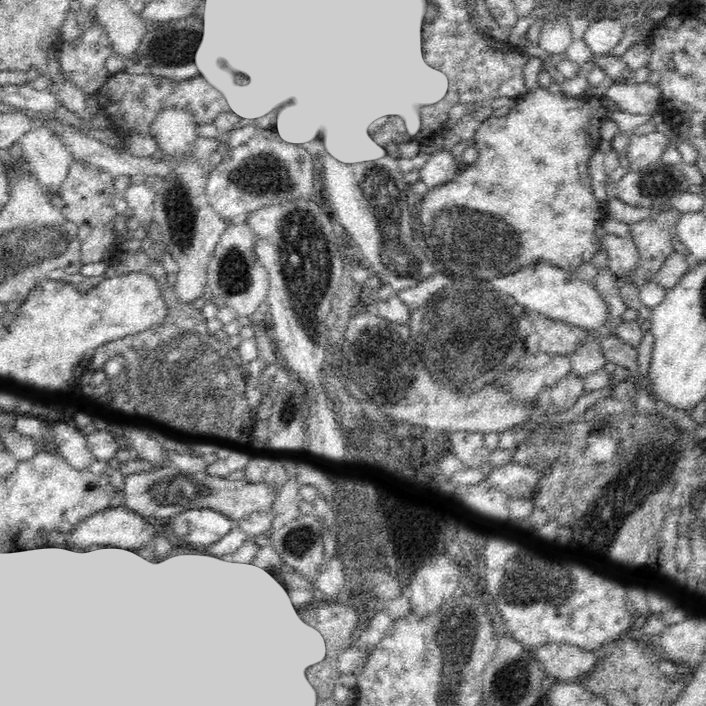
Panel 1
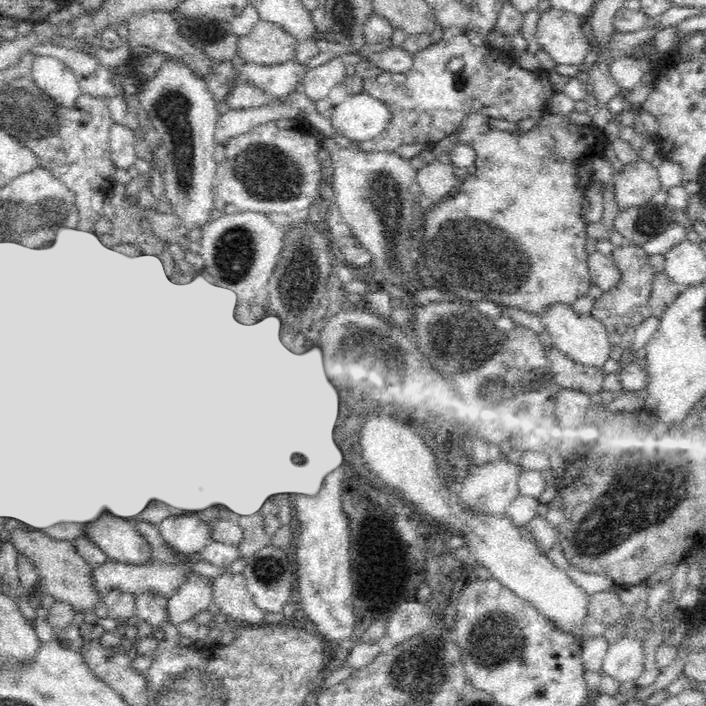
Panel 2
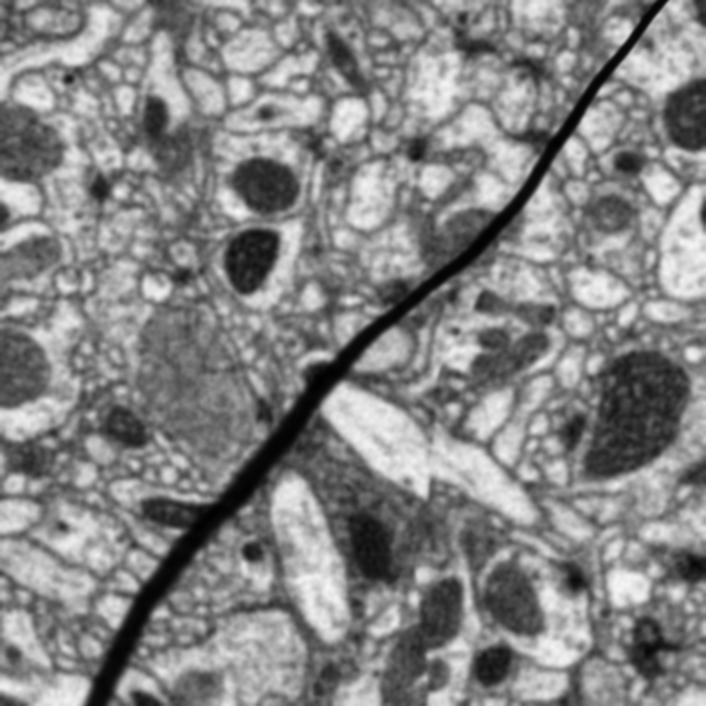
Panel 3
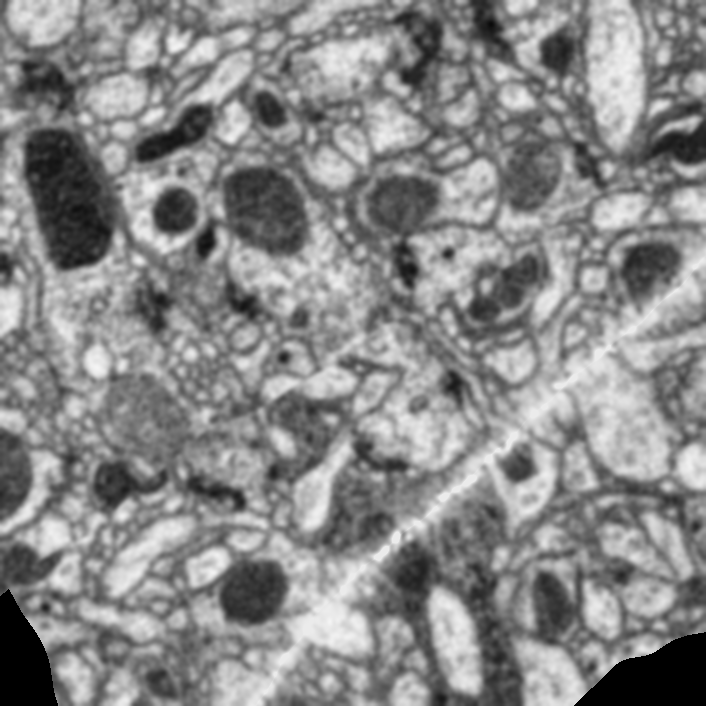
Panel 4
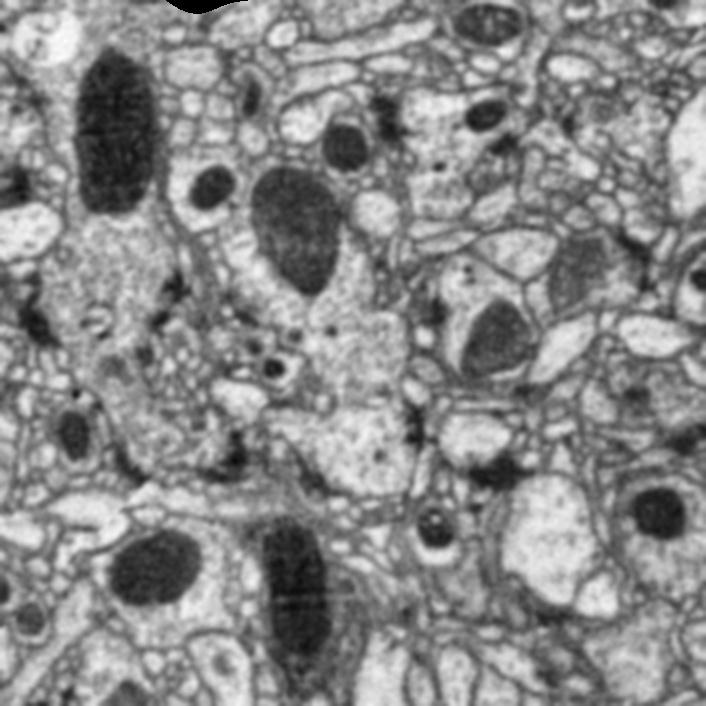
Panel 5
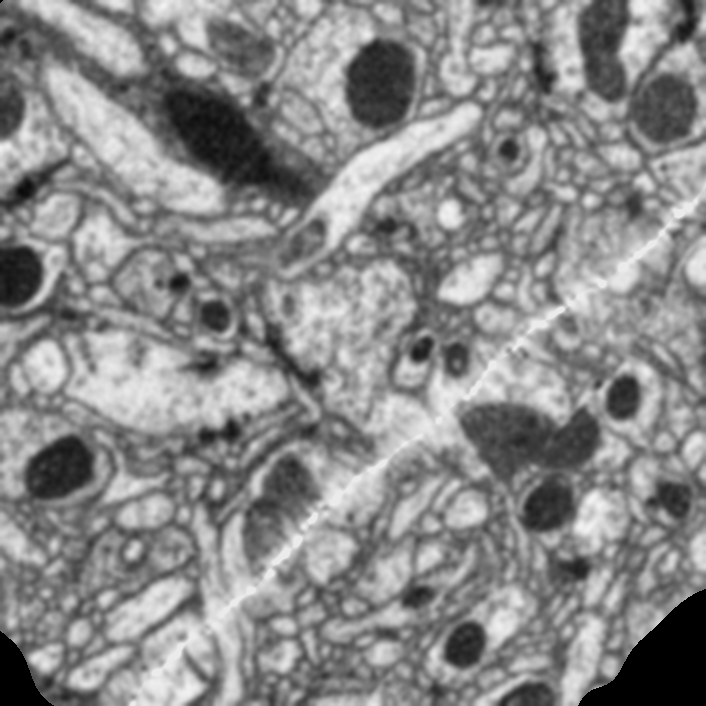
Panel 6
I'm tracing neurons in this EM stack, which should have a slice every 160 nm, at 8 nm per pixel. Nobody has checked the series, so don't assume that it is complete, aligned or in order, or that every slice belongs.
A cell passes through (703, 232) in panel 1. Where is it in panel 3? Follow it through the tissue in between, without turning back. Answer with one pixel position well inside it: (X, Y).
(663, 186)

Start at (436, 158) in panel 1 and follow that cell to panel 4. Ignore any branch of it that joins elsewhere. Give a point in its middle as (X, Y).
(324, 167)

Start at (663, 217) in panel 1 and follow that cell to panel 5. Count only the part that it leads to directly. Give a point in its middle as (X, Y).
(596, 269)

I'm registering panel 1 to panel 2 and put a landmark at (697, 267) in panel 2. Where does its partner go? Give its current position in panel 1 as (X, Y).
(696, 224)

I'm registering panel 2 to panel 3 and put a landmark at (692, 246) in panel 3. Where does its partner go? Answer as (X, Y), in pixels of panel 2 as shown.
(694, 314)

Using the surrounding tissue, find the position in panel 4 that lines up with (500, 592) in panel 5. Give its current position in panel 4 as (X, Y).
(593, 486)

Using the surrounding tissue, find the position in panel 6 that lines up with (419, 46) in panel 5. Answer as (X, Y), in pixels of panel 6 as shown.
(565, 636)

